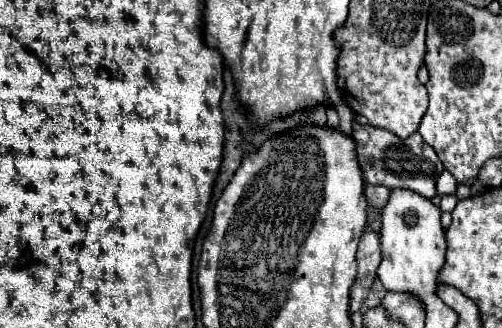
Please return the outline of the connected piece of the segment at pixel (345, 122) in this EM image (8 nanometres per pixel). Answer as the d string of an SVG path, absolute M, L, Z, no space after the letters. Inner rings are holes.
M340 102L336 106L336 110L340 114L340 130L346 132L346 134L350 134L350 130L352 130L352 110L344 102Z

